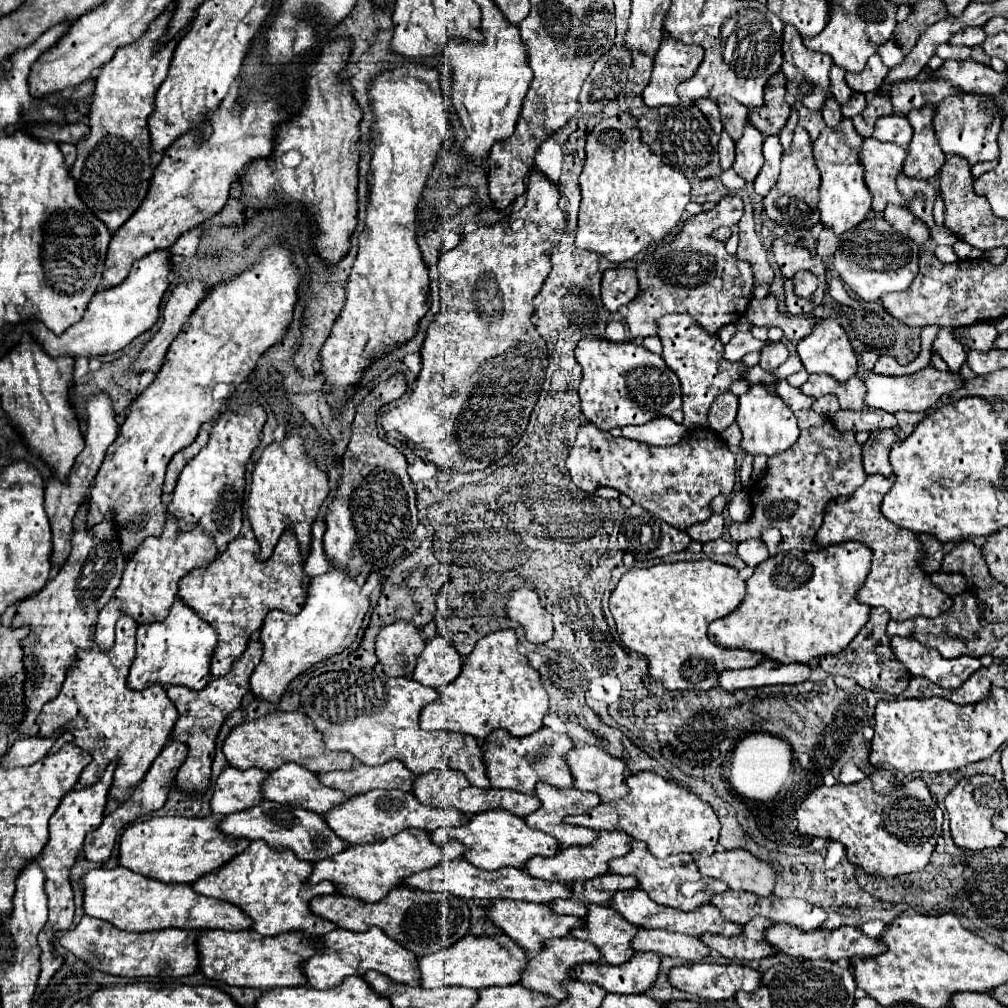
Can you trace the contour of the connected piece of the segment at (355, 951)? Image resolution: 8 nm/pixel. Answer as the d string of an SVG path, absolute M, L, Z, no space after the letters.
M336 927L334 931L326 933L326 937L320 937L320 951L306 959L302 963L302 973L308 979L308 985L314 989L330 989L342 983L344 977L358 975L362 977L366 971L374 969L386 977L390 977L396 983L406 983L406 985L420 985L420 973L414 967L416 955L398 945L394 939L390 939L382 929L374 927L368 931L346 931Z

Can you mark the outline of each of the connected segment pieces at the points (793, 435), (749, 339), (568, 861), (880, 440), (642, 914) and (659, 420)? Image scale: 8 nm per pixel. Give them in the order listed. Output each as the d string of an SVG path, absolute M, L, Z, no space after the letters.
M752 385L752 389L748 393L740 395L740 407L738 407L736 423L742 431L740 449L748 455L774 457L774 455L790 449L798 439L796 417L792 415L790 409L786 409L786 405L780 397L768 393L762 385Z
M742 317L742 321L736 323L736 333L730 339L730 343L724 347L724 357L728 361L740 361L746 353L762 349L764 341L758 341L752 337L752 323Z
M596 831L596 841L590 845L572 845L558 849L554 857L532 857L526 861L526 873L536 877L536 879L546 879L546 881L558 881L558 883L570 883L574 879L592 879L598 875L604 875L608 871L608 861L614 857L622 857L630 851L630 837L622 831L606 833L606 831Z
M878 429L878 433L870 433L868 441L862 445L862 463L864 471L868 475L880 473L884 477L892 477L892 465L888 461L888 453L892 449L892 443L898 439L904 439L906 433L902 429Z
M640 887L636 889L626 889L626 891L618 891L614 893L614 897L608 903L614 911L618 911L622 917L626 917L632 925L638 927L646 927L646 929L666 929L666 931L674 931L674 933L686 933L686 935L696 935L700 937L702 933L716 933L716 935L738 935L742 931L740 925L730 923L726 919L722 919L720 911L714 909L712 905L702 905L698 909L692 911L680 911L680 909L672 909L672 907L664 907L654 903Z
M656 417L644 425L622 429L622 437L634 439L634 441L644 441L644 443L658 445L658 447L678 443L684 433L686 433L686 429L680 423L670 421L668 417Z

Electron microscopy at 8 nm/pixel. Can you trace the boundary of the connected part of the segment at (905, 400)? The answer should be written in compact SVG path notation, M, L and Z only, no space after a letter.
M928 365L928 367L924 367L924 369L920 369L912 375L884 377L884 375L872 373L870 377L864 379L864 385L868 389L868 393L866 393L866 405L868 407L884 409L888 413L896 413L896 411L930 411L942 395L960 389L964 385L964 379L962 379L960 373L938 371L932 365Z

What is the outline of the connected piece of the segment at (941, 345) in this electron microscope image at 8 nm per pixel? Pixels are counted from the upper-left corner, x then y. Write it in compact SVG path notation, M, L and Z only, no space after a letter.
M938 329L938 337L932 343L934 351L940 353L940 357L948 363L952 371L960 371L960 365L966 361L966 353L956 339L952 339L950 329Z

